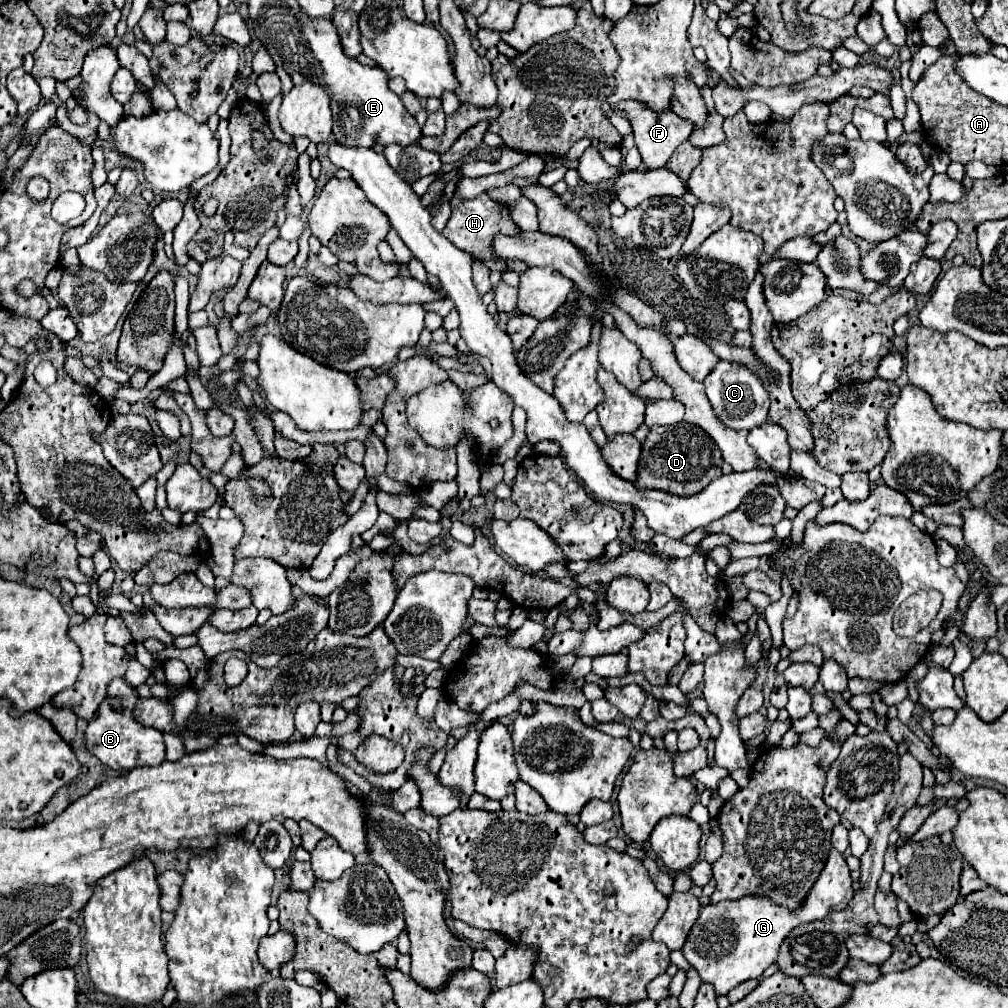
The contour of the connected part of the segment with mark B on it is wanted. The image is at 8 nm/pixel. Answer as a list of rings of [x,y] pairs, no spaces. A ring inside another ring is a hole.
[[[122,676],[114,678],[108,684],[108,698],[100,704],[100,716],[96,720],[92,720],[86,728],[86,748],[108,768],[112,770],[132,770],[132,768],[140,766],[157,766],[166,760],[166,746],[164,746],[164,734],[160,730],[154,730],[150,726],[142,726],[138,724],[138,720],[134,718],[134,706],[138,702],[138,692],[134,686],[130,686]],[[112,700],[120,700],[124,710],[118,712],[112,708]]]

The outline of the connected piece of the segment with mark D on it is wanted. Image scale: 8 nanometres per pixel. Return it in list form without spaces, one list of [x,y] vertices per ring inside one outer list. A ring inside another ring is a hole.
[[[678,422],[670,426],[652,426],[642,444],[638,466],[638,486],[664,490],[678,496],[692,496],[708,486],[710,480],[722,476],[722,456],[714,440],[694,424]]]

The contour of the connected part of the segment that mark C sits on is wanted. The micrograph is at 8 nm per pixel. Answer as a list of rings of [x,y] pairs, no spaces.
[[[720,360],[716,368],[706,376],[704,388],[706,388],[706,396],[712,404],[716,418],[720,418],[724,426],[734,428],[734,430],[752,430],[754,426],[762,426],[770,422],[768,390],[756,378],[756,374],[750,372],[746,366],[734,366],[730,362]]]

